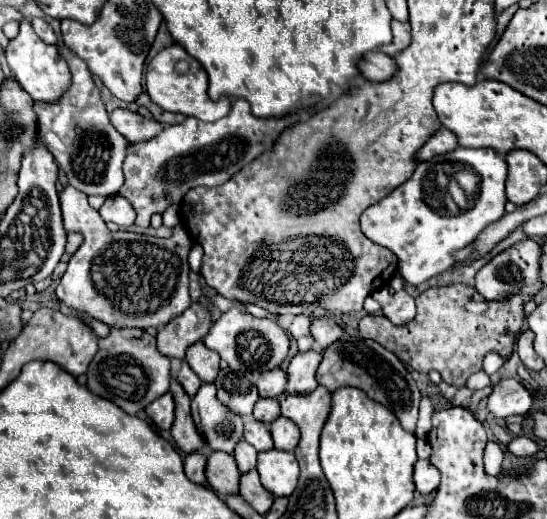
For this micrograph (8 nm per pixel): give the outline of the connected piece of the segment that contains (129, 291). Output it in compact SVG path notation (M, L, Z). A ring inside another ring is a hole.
M68 186L60 192L60 204L66 234L80 232L84 236L56 286L60 302L110 328L160 328L190 308L188 252L192 238L184 224L176 224L168 240L132 232L114 234L100 216L90 218L88 212L80 212L80 204L88 206L84 192Z

